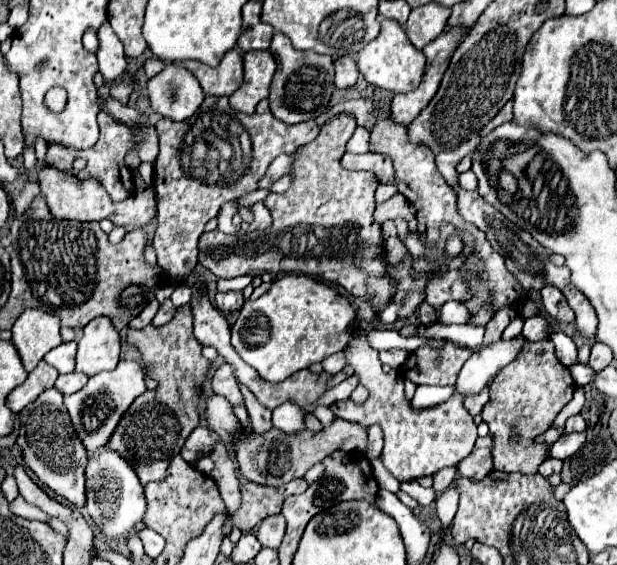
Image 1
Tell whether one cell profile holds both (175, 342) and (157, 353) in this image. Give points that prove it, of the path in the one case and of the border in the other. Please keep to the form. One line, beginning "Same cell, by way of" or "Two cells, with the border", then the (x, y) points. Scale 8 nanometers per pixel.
Same cell, by way of (165, 347)

